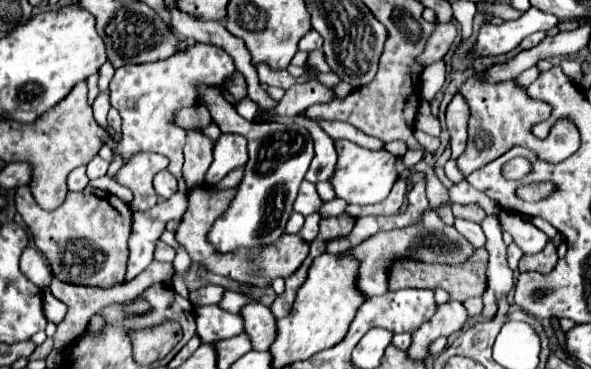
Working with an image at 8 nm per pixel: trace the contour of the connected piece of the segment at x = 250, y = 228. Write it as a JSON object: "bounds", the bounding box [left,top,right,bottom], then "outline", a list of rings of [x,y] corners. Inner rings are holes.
{"bounds":[198,86,314,252],"outline":[[[198,86],[198,102],[204,104],[212,120],[220,126],[222,132],[236,132],[248,138],[250,160],[246,164],[246,176],[238,186],[238,194],[232,200],[230,208],[214,222],[208,240],[220,252],[230,252],[240,246],[270,244],[284,234],[286,222],[292,214],[294,200],[298,196],[304,174],[314,158],[314,146],[308,130],[296,124],[260,124],[244,120],[236,108],[224,100],[220,88]]]}

